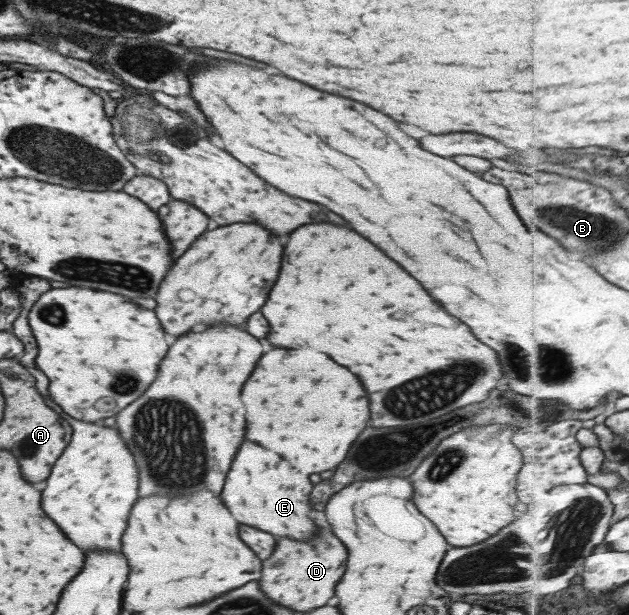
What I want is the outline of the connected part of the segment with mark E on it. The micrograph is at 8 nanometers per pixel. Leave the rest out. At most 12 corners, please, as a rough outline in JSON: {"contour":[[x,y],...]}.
{"contour":[[245,439],[221,501],[243,525],[298,542],[311,483]]}

